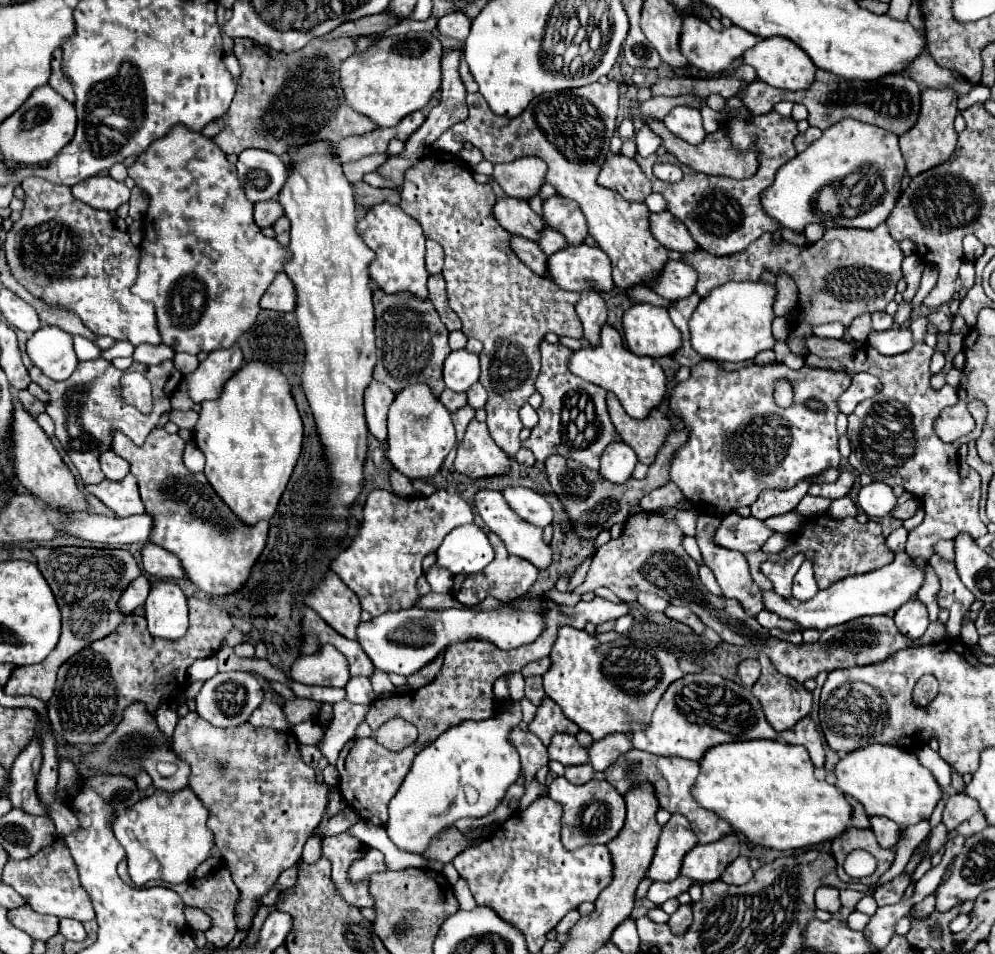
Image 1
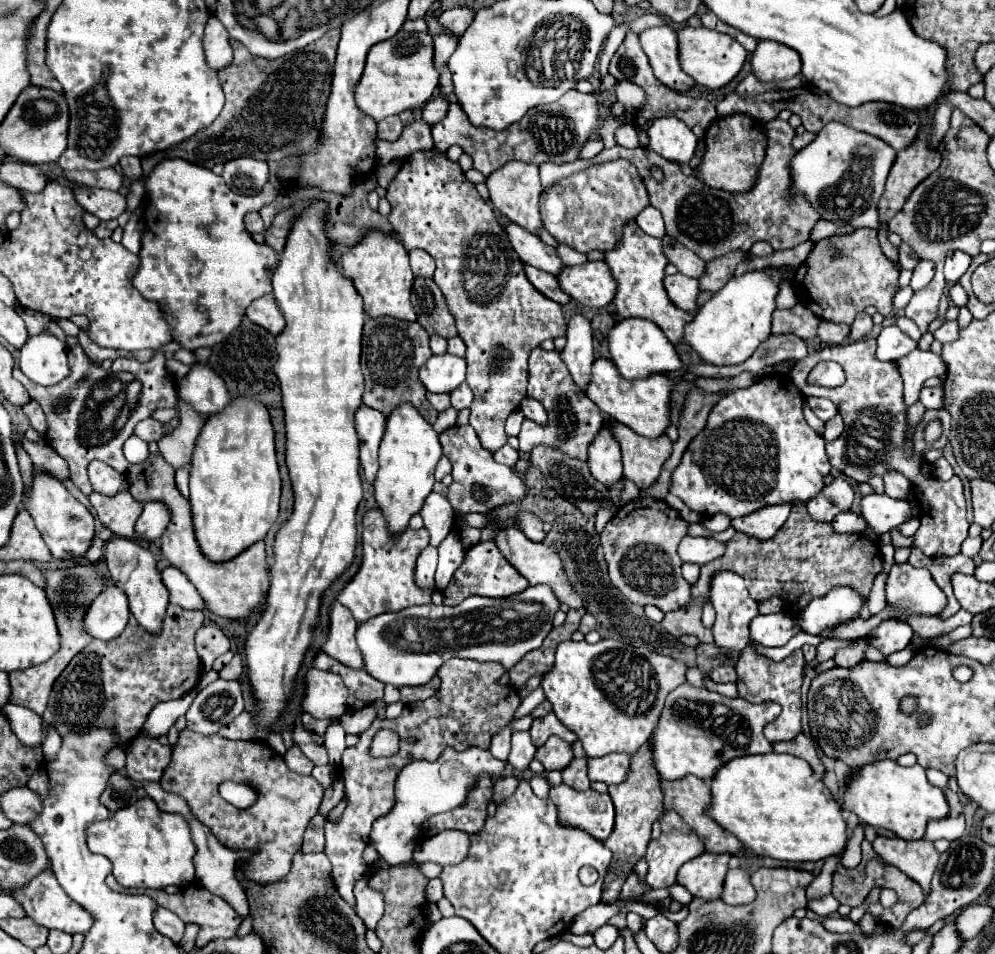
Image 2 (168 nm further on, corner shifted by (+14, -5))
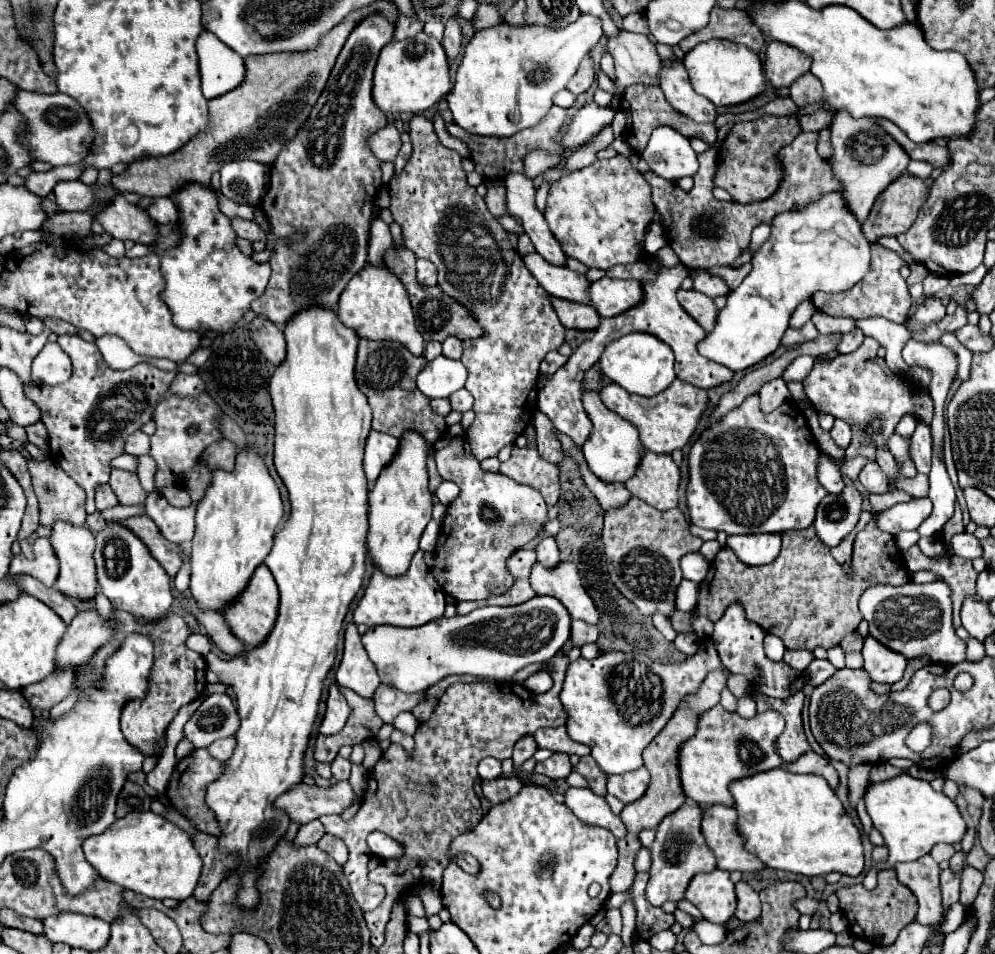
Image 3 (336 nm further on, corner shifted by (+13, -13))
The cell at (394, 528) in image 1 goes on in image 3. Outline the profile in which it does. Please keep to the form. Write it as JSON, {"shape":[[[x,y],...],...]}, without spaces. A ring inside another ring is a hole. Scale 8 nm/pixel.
{"shape":[[[418,550],[412,558],[412,564],[406,574],[392,578],[380,572],[380,568],[374,568],[370,584],[356,606],[352,620],[354,624],[364,624],[364,626],[378,626],[378,624],[390,624],[390,626],[422,626],[434,618],[440,618],[444,614],[444,592],[440,592],[438,582],[434,580],[432,572],[422,560],[424,550]]]}

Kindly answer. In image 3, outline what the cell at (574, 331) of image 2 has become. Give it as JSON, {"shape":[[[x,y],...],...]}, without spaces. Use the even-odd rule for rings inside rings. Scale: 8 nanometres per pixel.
{"shape":[[[582,382],[582,402],[586,408],[586,414],[590,416],[594,428],[590,438],[586,440],[586,444],[582,446],[584,458],[588,462],[588,468],[602,480],[602,482],[626,482],[628,478],[634,476],[636,466],[640,462],[640,456],[644,452],[644,446],[638,440],[638,430],[628,422],[622,420],[622,416],[618,416],[616,412],[610,412],[596,390],[586,388],[586,384]]]}

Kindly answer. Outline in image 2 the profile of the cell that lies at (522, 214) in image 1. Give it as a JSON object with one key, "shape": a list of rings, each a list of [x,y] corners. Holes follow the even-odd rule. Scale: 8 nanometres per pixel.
{"shape":[[[509,224],[505,228],[505,232],[509,234],[513,250],[519,254],[519,258],[525,264],[529,264],[533,268],[539,268],[543,272],[549,272],[553,276],[559,276],[559,272],[567,266],[567,264],[561,262],[555,248],[543,244],[539,236],[533,236],[531,232],[525,232],[521,226]]]}

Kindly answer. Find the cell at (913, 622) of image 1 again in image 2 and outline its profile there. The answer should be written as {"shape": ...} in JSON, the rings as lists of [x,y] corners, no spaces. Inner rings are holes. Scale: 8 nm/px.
{"shape":[[[883,620],[877,628],[867,634],[867,640],[873,648],[877,648],[885,658],[893,652],[899,652],[911,644],[913,630],[907,622]]]}

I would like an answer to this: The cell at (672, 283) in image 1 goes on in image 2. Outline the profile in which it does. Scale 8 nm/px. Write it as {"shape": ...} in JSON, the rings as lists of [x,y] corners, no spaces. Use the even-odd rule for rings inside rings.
{"shape":[[[673,274],[673,276],[665,278],[665,288],[667,288],[669,298],[681,310],[687,310],[691,314],[695,314],[699,310],[699,306],[697,306],[697,296],[701,294],[699,280],[693,280],[683,274]]]}

